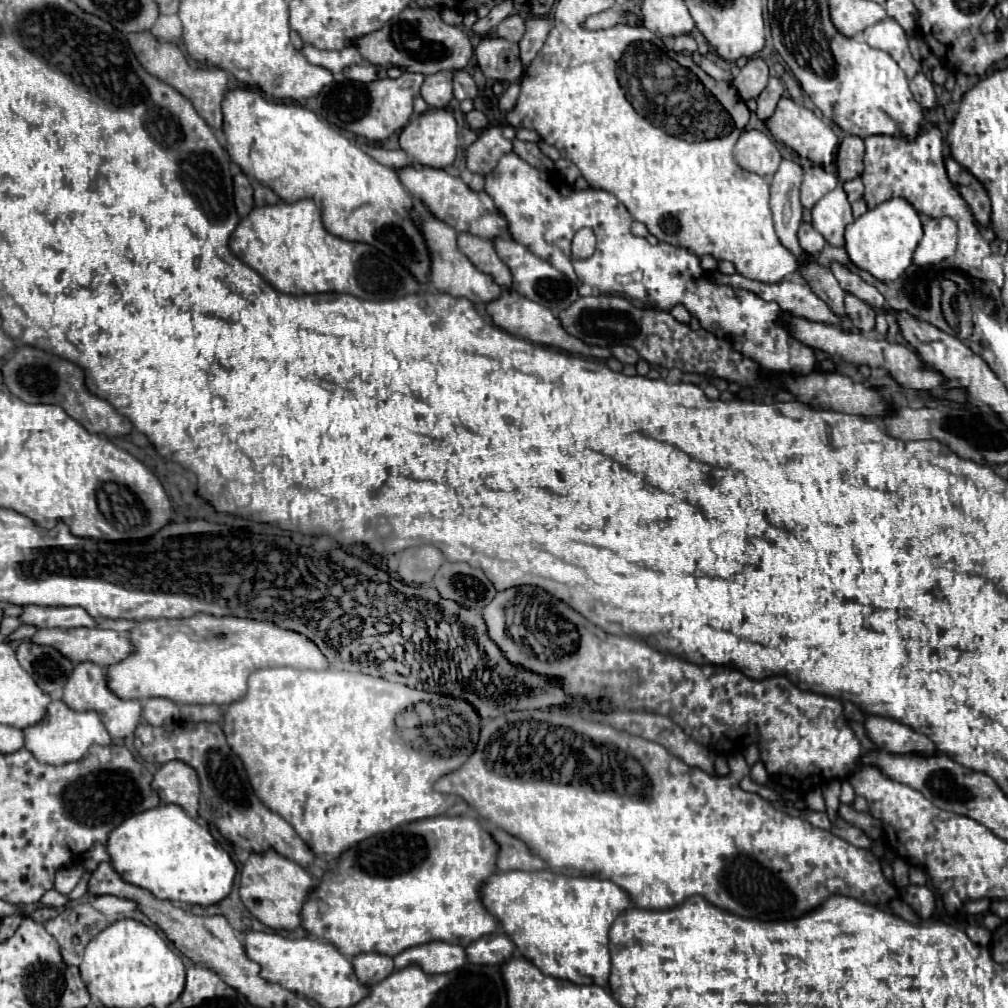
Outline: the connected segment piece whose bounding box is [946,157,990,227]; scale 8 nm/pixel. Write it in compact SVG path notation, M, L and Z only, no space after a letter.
M952 157L946 159L946 171L948 171L952 183L958 187L960 195L970 205L976 221L982 227L990 227L990 199L988 199L984 185L970 171L966 171L962 165L958 165L958 161L954 161Z

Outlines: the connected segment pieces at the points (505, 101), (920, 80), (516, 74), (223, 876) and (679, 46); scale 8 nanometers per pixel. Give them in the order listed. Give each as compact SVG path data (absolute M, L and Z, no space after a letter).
M510 83L508 89L500 97L500 111L502 113L506 113L506 111L510 111L514 107L514 103L518 99L518 93L520 93L520 83Z
M918 73L912 81L910 81L910 89L914 93L914 99L918 99L918 103L926 109L934 109L938 105L936 93L934 93L934 83L924 75Z
M484 37L476 47L476 61L488 79L518 81L522 75L518 45L500 37Z
M158 805L132 815L110 833L106 849L122 879L152 891L158 899L216 905L230 895L236 877L228 851L178 805Z
M690 35L676 37L676 41L674 41L674 51L676 51L676 53L686 53L686 55L692 55L692 53L696 51L696 41L694 41Z

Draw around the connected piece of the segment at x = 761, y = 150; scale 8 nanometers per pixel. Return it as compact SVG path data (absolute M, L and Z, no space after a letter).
M744 131L734 147L734 157L742 169L762 177L772 177L782 161L780 151L762 131Z

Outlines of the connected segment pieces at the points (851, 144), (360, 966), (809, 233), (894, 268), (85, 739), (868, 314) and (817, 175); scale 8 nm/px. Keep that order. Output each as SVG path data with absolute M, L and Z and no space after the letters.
M846 135L838 147L838 179L850 181L864 171L864 141L856 135Z
M360 953L352 957L352 963L354 963L354 969L358 971L358 979L370 985L384 981L394 971L392 957L382 953Z
M802 223L798 229L798 239L802 243L802 249L810 255L816 255L822 251L822 247L826 245L824 237L810 225L810 223Z
M890 199L874 209L868 209L850 227L846 227L846 253L850 261L874 275L878 281L894 281L912 263L912 253L922 237L922 223L914 207L906 199Z
M62 701L50 703L48 719L42 725L26 727L26 749L40 761L50 765L62 765L62 763L74 763L84 759L88 749L92 745L110 745L112 737L106 731L100 715L96 711L74 711L66 707Z
M846 295L844 301L846 301L846 315L848 315L852 327L862 331L862 333L874 333L874 329L876 329L876 311L870 305L862 303L854 295Z
M810 167L804 173L804 181L802 181L802 189L800 189L802 205L806 209L812 209L816 205L816 201L822 199L822 195L830 193L836 185L838 185L836 175L828 173L822 167Z

